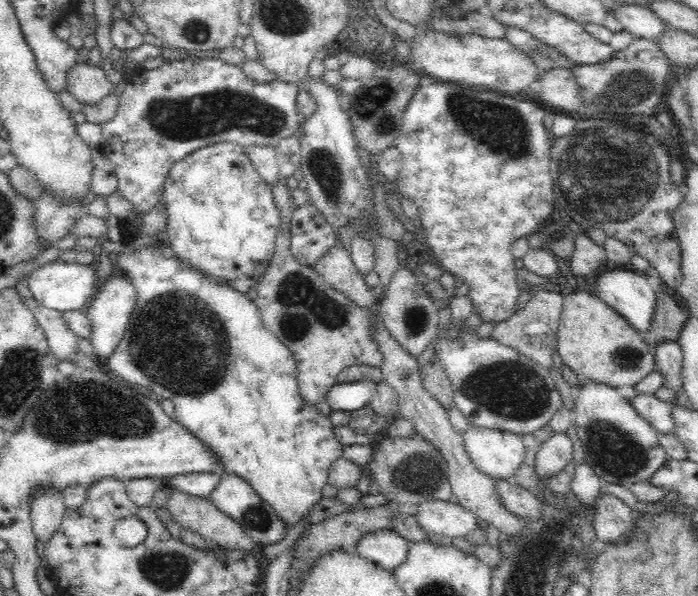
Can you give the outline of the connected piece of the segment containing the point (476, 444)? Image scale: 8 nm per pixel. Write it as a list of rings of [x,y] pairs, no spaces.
[[[468,427],[461,436],[474,466],[491,479],[513,479],[524,464],[524,444],[520,435]]]

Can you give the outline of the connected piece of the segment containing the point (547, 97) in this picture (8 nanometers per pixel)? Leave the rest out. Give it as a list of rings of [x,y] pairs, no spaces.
[[[553,68],[540,72],[540,98],[550,106],[576,114],[585,102],[582,102],[580,85],[570,69]]]

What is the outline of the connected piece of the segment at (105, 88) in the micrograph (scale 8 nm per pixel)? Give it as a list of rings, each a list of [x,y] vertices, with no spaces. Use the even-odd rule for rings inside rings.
[[[89,62],[76,63],[67,76],[67,91],[82,104],[96,106],[106,96],[112,94],[112,84],[100,67]]]

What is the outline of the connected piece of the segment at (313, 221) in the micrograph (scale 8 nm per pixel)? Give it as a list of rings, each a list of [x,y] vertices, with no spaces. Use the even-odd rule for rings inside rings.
[[[306,202],[304,205],[294,206],[291,218],[291,253],[304,266],[313,267],[334,245],[337,245],[337,231],[332,229],[318,208]]]

